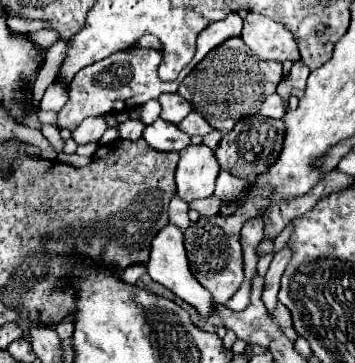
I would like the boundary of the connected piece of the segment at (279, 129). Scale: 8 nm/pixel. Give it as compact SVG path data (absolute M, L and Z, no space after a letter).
M252 115L248 119L240 119L236 127L222 137L214 153L224 171L232 173L234 177L252 179L256 173L264 171L270 163L276 161L282 149L282 141L284 141L284 121L282 119L268 119L262 115Z

